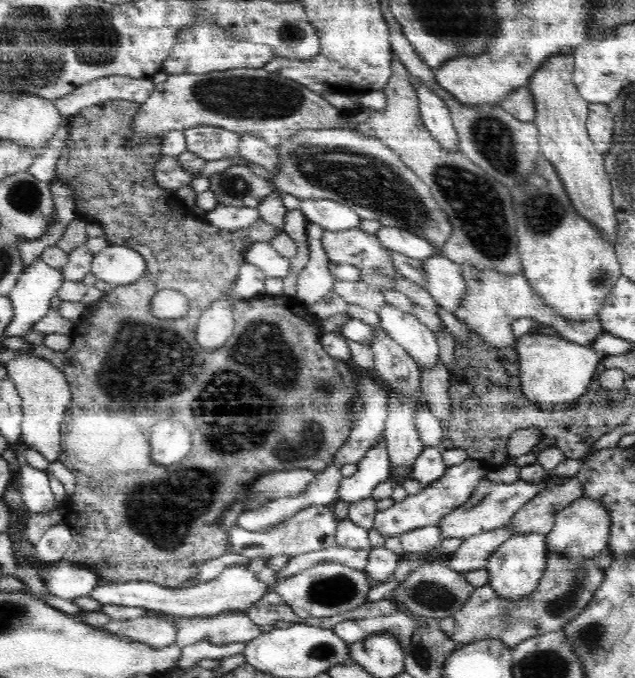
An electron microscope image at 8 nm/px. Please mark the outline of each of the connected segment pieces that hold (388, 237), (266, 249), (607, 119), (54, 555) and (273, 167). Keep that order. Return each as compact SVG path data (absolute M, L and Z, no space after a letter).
M381 225L376 235L390 251L400 252L419 261L436 253L436 247L430 240L401 228Z
M268 242L252 243L245 251L246 263L254 264L264 272L267 278L284 280L290 274L290 261L280 256Z
M589 103L587 131L597 152L606 154L610 151L613 134L613 116L609 106L604 103Z
M58 521L34 544L34 553L40 561L60 561L70 546L72 546L70 528L66 523Z
M244 133L240 135L240 158L246 159L249 163L256 163L266 168L271 174L278 174L278 151L276 147L268 145L259 136Z

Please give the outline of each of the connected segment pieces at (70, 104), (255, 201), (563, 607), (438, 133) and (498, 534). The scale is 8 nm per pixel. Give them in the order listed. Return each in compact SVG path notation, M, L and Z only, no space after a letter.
M112 75L97 78L81 87L76 87L68 95L56 99L56 105L64 120L72 118L85 108L116 99L144 103L154 92L152 78L130 78L129 76Z
M234 164L226 172L208 178L209 191L214 193L220 205L234 208L257 208L275 190L275 186L268 180L241 164Z
M550 551L546 570L533 593L519 599L504 599L490 585L475 587L462 608L454 616L438 620L437 626L458 646L490 637L502 641L512 650L526 640L561 630L574 620L574 616L578 616L582 608L590 604L596 588L604 580L604 574L605 570L592 559L570 563L566 555Z
M411 79L418 95L419 111L428 132L446 151L458 151L460 140L443 98L419 80Z
M502 527L469 536L453 552L447 566L461 573L484 569L488 558L512 535L512 529Z

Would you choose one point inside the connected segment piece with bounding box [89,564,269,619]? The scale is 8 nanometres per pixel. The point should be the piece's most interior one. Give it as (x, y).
(236, 588)

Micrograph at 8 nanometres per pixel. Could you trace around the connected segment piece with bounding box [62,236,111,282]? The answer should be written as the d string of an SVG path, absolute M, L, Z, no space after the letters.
M105 236L86 239L69 254L66 266L62 268L64 279L75 282L82 281L87 274L91 273L94 254L97 255L108 245L111 245L111 242Z

